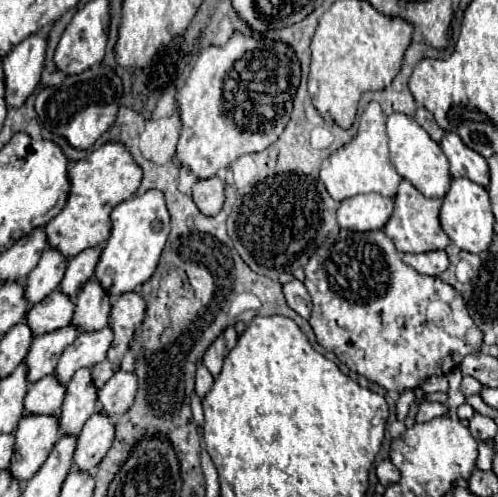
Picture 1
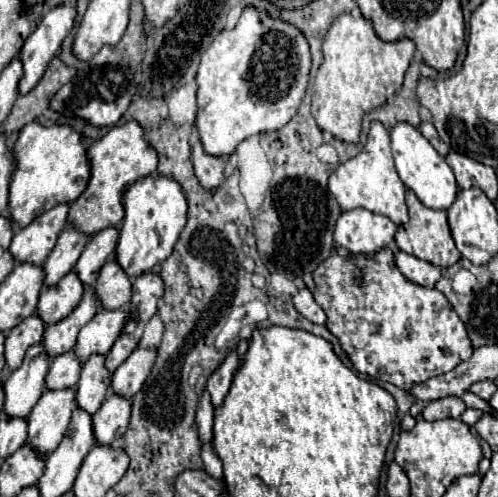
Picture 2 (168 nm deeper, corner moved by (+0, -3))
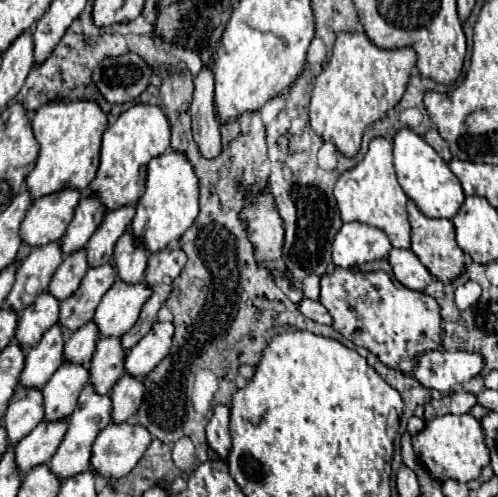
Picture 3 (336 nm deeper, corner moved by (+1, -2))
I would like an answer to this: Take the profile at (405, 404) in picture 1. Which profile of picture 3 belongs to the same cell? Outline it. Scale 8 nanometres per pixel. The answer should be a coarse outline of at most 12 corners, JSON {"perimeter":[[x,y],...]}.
{"perimeter":[[426,351],[414,377],[454,393],[482,371],[482,355]]}

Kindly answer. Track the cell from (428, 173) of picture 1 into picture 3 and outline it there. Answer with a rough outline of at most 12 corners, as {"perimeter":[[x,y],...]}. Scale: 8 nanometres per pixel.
{"perimeter":[[408,127],[394,137],[400,187],[426,217],[464,203],[448,163]]}

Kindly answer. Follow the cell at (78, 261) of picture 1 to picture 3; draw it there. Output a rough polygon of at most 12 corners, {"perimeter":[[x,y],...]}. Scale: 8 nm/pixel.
{"perimeter":[[136,203],[106,213],[86,245],[90,267],[112,259]]}

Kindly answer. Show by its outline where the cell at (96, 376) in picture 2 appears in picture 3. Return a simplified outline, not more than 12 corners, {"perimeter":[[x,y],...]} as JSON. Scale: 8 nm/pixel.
{"perimeter":[[102,337],[90,361],[90,383],[108,395],[124,375],[120,337]]}

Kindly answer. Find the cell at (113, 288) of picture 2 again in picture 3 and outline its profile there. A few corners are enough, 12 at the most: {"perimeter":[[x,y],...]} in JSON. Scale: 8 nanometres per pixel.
{"perimeter":[[124,231],[112,263],[126,283],[144,281],[148,253]]}

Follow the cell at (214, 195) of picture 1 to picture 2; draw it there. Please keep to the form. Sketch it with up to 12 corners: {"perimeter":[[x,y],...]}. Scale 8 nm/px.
{"perimeter":[[193,148],[195,176],[203,188],[225,182],[223,158]]}

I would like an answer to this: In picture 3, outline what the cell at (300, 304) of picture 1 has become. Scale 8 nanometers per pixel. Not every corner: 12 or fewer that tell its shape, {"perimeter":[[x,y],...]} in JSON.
{"perimeter":[[304,297],[298,309],[316,323],[332,325],[328,309]]}

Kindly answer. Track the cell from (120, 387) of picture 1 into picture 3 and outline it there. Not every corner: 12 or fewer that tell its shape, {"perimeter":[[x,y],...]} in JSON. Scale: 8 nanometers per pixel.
{"perimeter":[[174,323],[154,327],[128,351],[126,371],[146,377],[172,347]]}

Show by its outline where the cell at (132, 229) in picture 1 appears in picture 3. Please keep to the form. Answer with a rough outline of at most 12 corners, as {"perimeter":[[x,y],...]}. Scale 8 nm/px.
{"perimeter":[[184,153],[148,163],[132,231],[150,253],[198,215],[200,181]]}

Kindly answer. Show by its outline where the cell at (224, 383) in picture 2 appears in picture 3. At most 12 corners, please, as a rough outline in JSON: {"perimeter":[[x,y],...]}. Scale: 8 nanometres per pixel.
{"perimeter":[[214,407],[206,427],[208,445],[226,461],[230,451],[230,411]]}

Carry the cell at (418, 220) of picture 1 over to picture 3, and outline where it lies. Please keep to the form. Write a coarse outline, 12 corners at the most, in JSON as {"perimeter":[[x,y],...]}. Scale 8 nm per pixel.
{"perimeter":[[408,201],[412,251],[436,279],[464,273],[450,219]]}

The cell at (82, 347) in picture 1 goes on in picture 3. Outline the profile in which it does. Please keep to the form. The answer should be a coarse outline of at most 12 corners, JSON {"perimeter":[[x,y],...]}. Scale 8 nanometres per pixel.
{"perimeter":[[116,279],[94,323],[100,337],[122,337],[152,295],[146,283]]}

